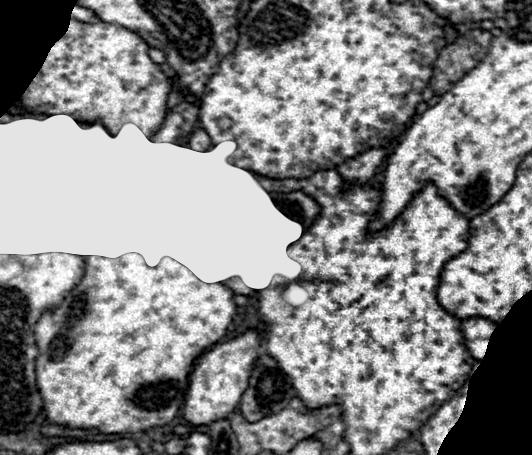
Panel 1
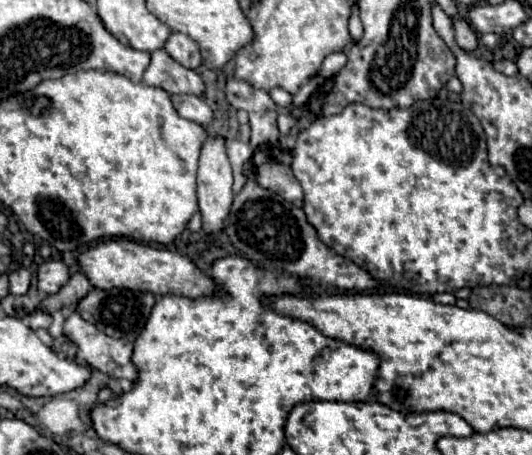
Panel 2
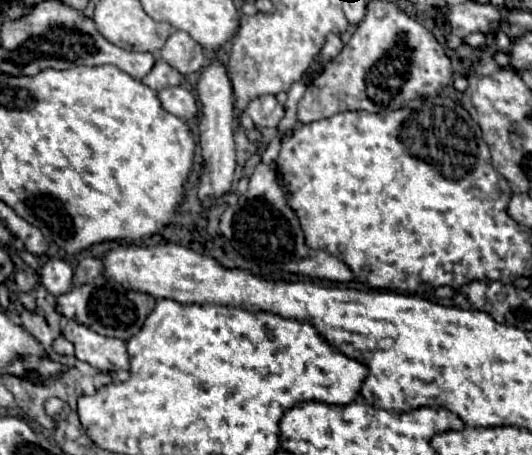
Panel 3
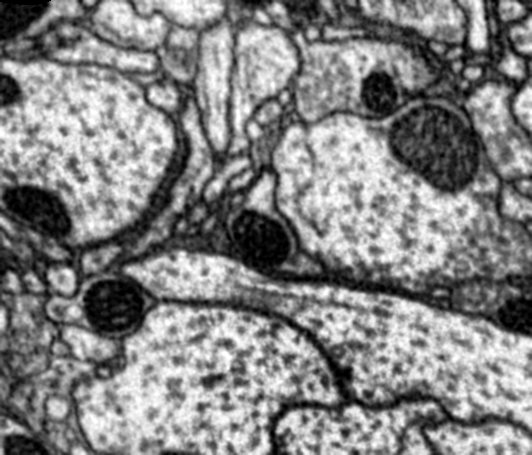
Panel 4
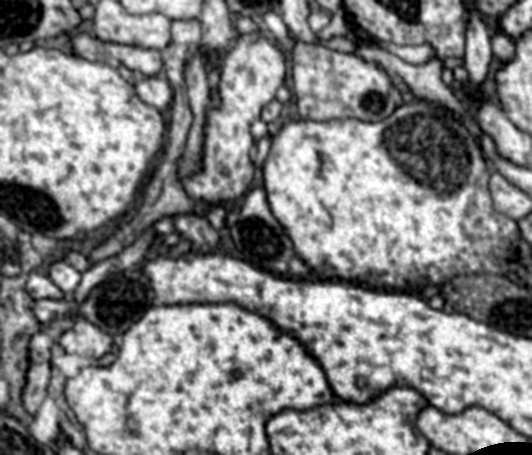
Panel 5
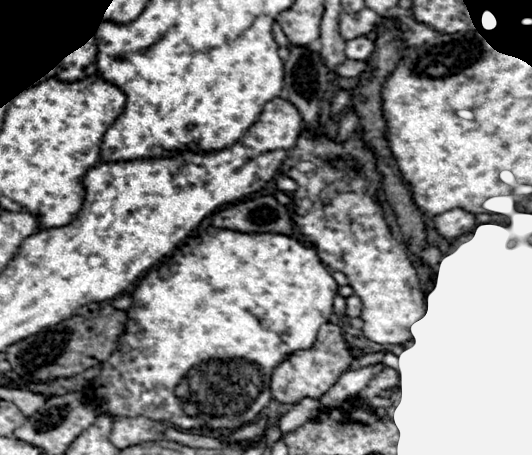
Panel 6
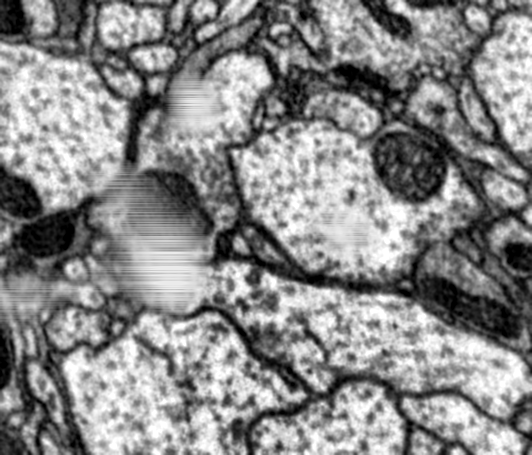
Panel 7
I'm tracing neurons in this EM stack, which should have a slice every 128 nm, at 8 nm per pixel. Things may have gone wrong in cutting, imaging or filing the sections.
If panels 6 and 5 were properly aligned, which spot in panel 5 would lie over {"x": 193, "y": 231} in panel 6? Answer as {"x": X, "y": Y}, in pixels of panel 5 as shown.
{"x": 316, "y": 281}

